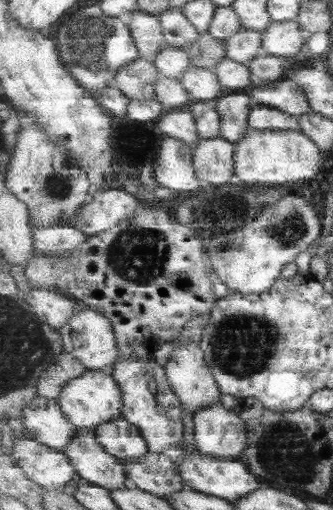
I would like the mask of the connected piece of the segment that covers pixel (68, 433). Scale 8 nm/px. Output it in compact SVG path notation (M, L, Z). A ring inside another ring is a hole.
M42 396L25 409L24 423L28 427L29 438L64 453L68 444L76 440L79 431L66 417L59 400Z

